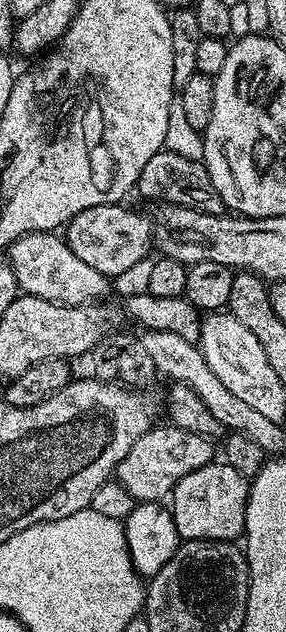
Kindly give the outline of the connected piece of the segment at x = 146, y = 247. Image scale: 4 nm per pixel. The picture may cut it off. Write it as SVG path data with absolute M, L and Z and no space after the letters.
M93 205L93 209L78 211L65 225L65 242L69 249L73 249L73 253L85 261L85 265L108 277L133 270L150 253L151 247L153 251L150 221L141 212L130 211L123 206L127 205Z

